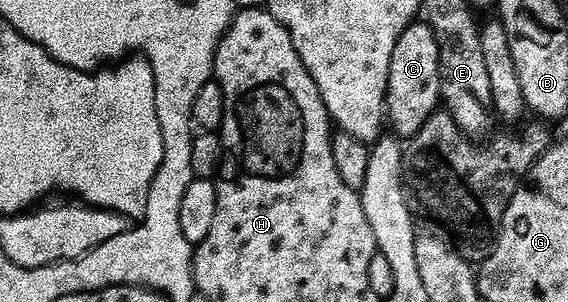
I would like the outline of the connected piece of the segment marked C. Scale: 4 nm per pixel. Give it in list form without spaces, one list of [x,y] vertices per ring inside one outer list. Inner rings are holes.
[[[415,20],[395,40],[395,52],[391,52],[391,68],[387,80],[387,92],[385,93],[385,113],[387,122],[393,125],[392,133],[398,139],[408,140],[412,134],[419,132],[423,126],[423,120],[431,116],[438,109],[441,102],[441,89],[439,88],[439,44],[435,44],[435,32],[423,20]]]

